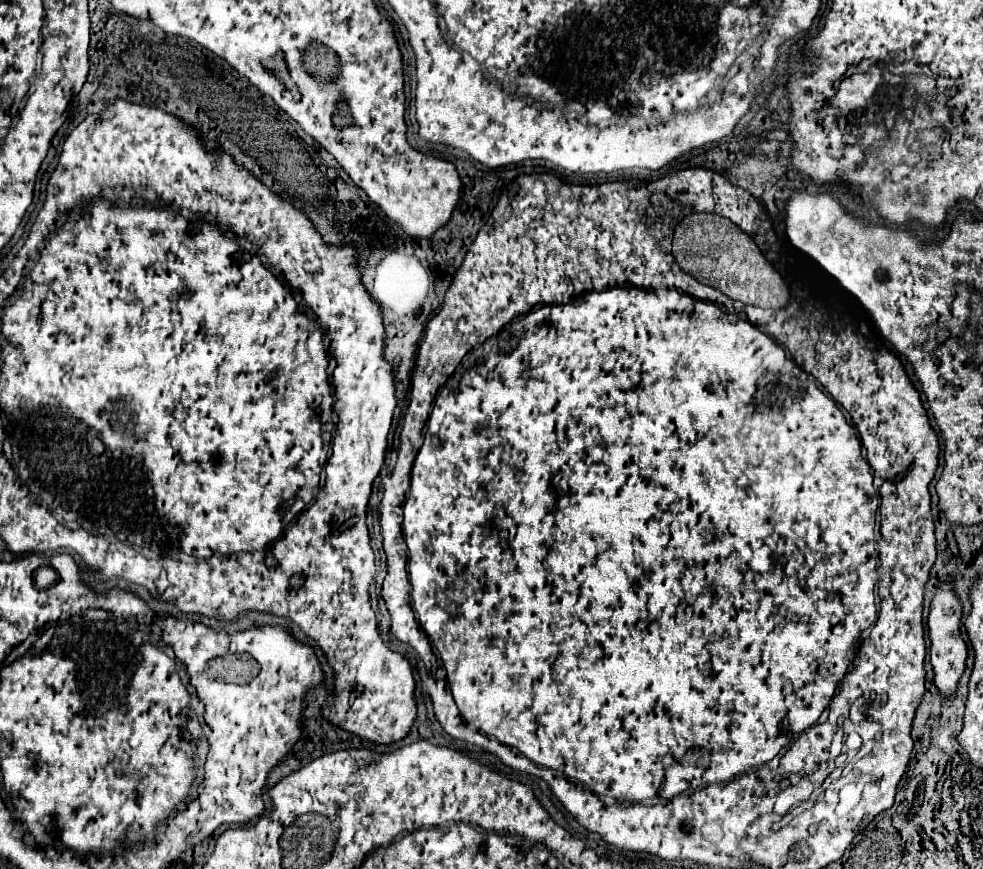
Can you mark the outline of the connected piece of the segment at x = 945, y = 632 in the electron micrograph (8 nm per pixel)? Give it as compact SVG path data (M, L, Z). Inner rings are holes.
M943 583L931 603L931 613L929 613L929 637L931 637L931 665L935 669L935 685L939 689L939 695L949 701L957 697L957 687L959 679L965 671L965 659L967 659L967 645L961 639L959 633L959 623L961 623L961 603L955 597L953 589L949 583Z

